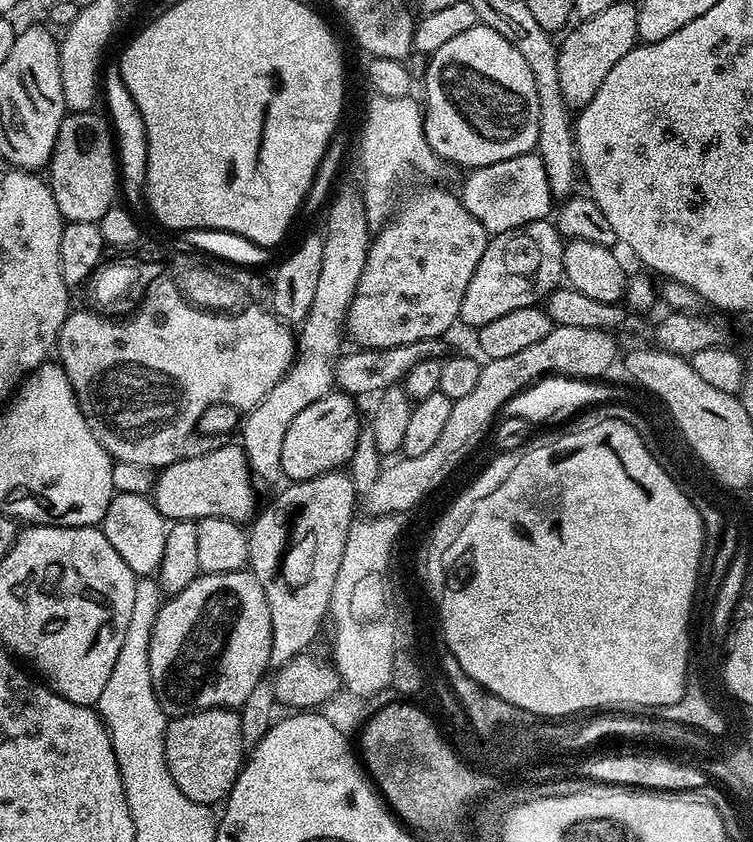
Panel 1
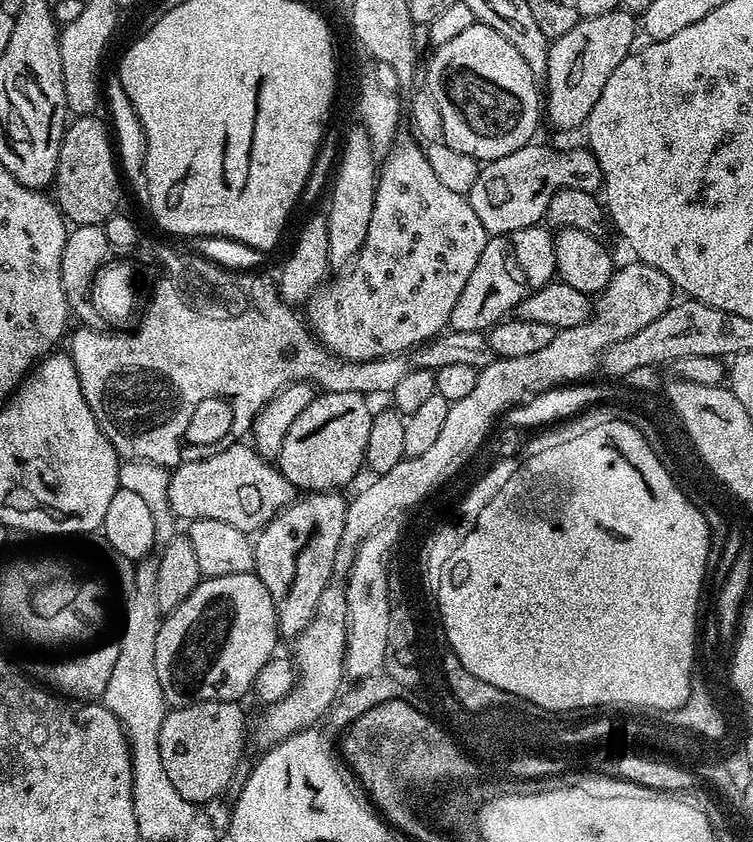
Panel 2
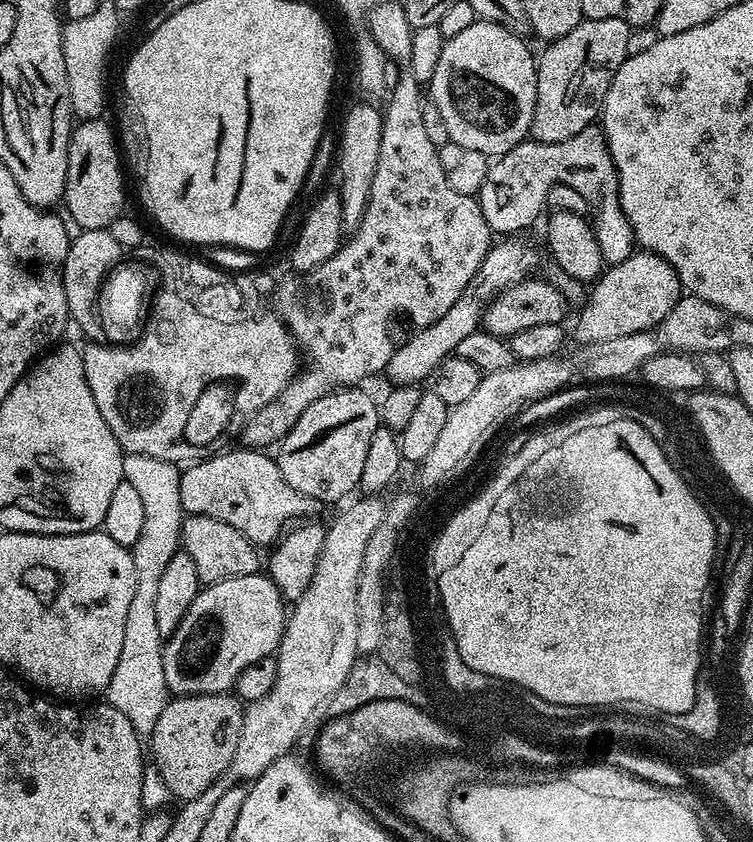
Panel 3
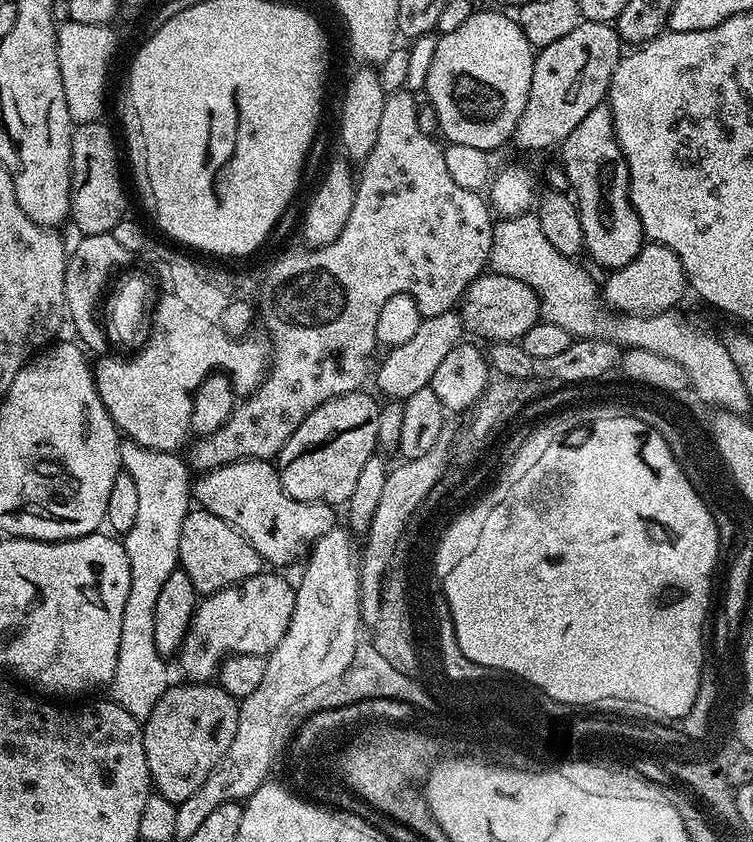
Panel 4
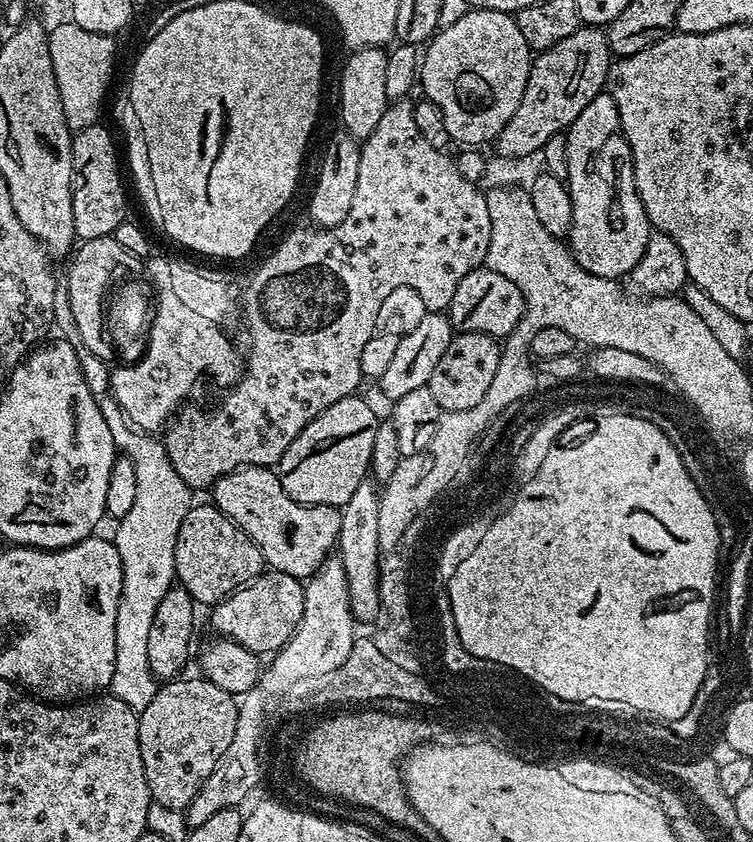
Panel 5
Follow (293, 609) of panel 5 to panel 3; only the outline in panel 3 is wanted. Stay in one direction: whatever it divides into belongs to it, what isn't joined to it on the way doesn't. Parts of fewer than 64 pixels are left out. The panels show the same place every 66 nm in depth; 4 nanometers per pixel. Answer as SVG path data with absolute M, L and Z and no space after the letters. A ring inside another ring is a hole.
M267 574L235 576L201 587L174 634L164 642L162 670L166 670L169 693L173 697L231 693L242 670L279 649L285 623L284 595Z

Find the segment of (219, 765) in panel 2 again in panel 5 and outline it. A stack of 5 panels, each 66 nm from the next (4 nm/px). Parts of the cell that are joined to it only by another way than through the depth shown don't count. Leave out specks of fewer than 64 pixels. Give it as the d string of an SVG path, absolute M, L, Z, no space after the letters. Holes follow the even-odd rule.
M177 678L161 683L150 706L139 709L138 746L142 766L153 801L164 808L187 809L198 794L202 782L210 778L214 766L226 754L238 722L237 697L218 690L214 682L203 678Z

